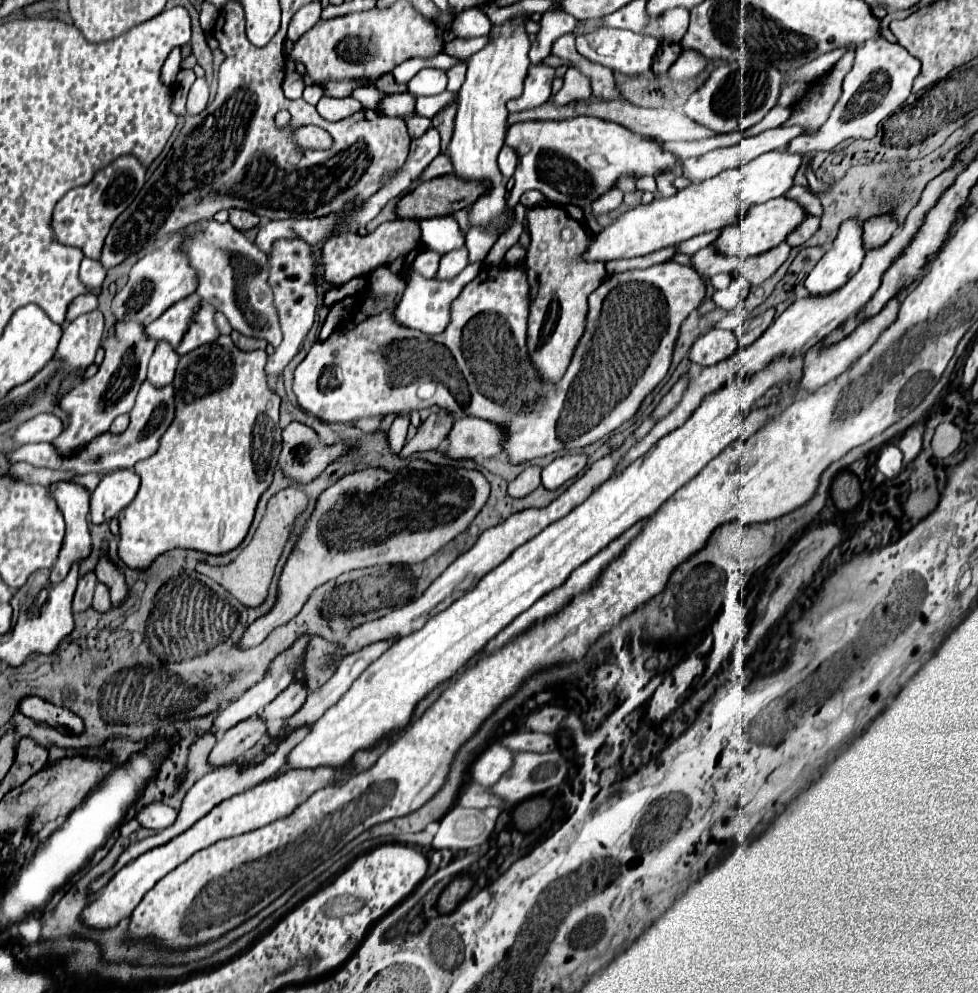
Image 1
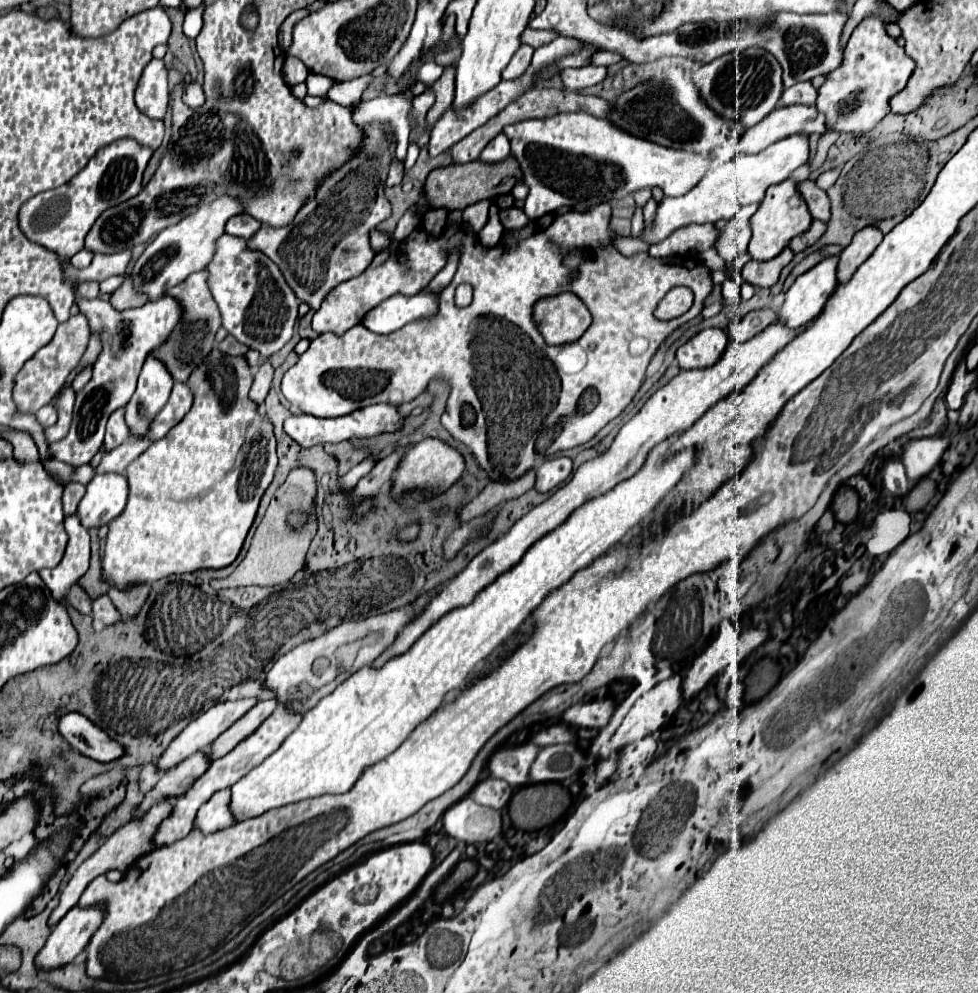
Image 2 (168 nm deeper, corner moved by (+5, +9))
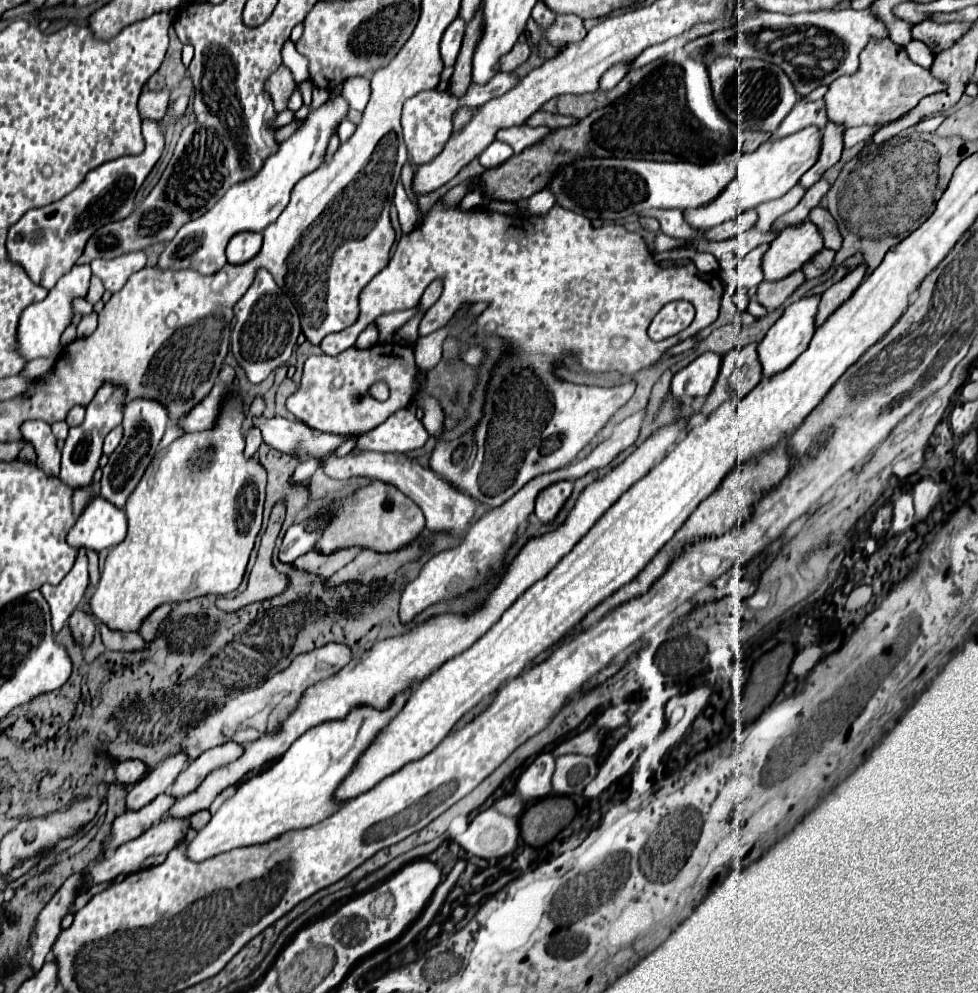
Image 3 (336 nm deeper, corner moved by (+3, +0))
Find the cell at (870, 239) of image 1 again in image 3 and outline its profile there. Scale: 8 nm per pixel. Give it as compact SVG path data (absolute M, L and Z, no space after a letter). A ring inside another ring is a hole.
M862 262L858 264L854 270L850 270L840 282L832 284L824 294L822 294L822 300L820 300L820 308L818 308L818 314L816 314L816 324L820 326L844 300L848 300L848 296L852 296L852 292L858 288L858 284L862 282L862 278L866 276L866 270L868 266Z

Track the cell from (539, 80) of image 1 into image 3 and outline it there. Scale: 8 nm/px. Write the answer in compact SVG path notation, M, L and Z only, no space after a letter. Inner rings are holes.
M460 106L456 112L454 112L454 116L452 116L452 134L458 134L470 120L472 120L472 116L478 112L480 108L470 108L470 106Z

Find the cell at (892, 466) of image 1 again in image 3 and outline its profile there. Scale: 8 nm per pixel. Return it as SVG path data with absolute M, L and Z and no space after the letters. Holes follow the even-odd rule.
M896 490L894 494L894 518L892 518L892 530L894 534L902 534L916 522L914 518L914 506L912 506L912 494L906 490Z

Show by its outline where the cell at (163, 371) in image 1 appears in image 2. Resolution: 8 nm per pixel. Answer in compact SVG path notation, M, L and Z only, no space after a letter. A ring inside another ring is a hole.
M148 357L140 371L138 387L124 407L128 431L138 431L138 435L146 435L146 427L150 427L154 415L158 415L158 411L166 405L172 385L174 381L164 363Z

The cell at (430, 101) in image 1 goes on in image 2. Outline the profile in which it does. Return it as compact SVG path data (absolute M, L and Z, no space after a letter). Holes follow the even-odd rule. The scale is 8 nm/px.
M402 93L402 95L380 95L372 101L358 103L354 109L354 123L360 127L370 123L370 121L386 121L394 127L398 135L398 147L396 147L396 161L406 159L406 149L408 149L408 135L410 135L410 123L408 123L408 107L412 103L412 97Z

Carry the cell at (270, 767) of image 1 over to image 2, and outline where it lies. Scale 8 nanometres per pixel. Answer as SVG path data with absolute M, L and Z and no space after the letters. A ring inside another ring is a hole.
M162 799L158 805L152 805L152 807L146 811L144 817L128 821L126 825L118 827L110 837L106 837L104 843L96 849L96 853L90 855L90 857L76 869L76 873L72 875L72 879L68 881L68 885L62 889L62 893L60 893L60 903L58 903L58 907L50 913L48 927L54 927L54 925L58 923L58 919L62 919L62 915L66 915L66 911L70 911L70 907L74 907L74 905L78 903L80 895L84 893L84 889L88 887L88 883L90 883L92 879L96 879L98 875L104 875L104 873L110 871L110 869L118 869L118 871L124 873L138 857L142 857L142 855L146 855L148 851L152 851L152 849L154 849L152 835L154 835L154 831L158 829L158 823L162 823L162 819L166 819L166 815L170 815L172 803L174 803L172 799Z

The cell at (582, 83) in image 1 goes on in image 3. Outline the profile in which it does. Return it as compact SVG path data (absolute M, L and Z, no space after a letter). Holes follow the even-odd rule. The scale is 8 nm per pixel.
M618 64L600 78L600 90L612 90L628 72L628 64Z

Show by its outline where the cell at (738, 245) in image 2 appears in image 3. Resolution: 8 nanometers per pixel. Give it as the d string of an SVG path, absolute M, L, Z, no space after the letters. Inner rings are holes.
M794 186L794 188L792 188L792 190L788 190L784 196L780 196L780 198L776 198L776 200L770 200L770 202L760 204L760 206L756 208L758 220L756 220L754 228L756 228L756 230L760 230L760 232L768 232L770 224L772 224L778 216L782 216L782 214L790 212L790 210L800 202L800 198L804 196L804 192L806 192L804 188Z

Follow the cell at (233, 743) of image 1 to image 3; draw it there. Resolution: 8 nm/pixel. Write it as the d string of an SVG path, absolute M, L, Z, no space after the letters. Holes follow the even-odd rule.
M160 794L156 796L148 806L136 810L136 812L126 812L118 816L112 824L112 840L106 848L116 848L118 844L124 844L140 834L144 834L152 824L160 822L162 816L176 804L178 798L170 794Z

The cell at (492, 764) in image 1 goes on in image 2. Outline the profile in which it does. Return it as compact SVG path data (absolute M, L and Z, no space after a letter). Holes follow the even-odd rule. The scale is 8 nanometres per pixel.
M532 741L524 743L524 745L516 745L516 747L502 747L498 749L490 761L488 761L488 773L492 777L504 779L506 783L510 783L510 787L524 787L530 783L530 767L538 755L540 747Z

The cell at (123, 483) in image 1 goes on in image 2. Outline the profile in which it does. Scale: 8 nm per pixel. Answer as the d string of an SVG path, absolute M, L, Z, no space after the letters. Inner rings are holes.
M118 473L96 475L88 485L86 493L76 509L82 527L102 527L114 521L126 507L128 481Z

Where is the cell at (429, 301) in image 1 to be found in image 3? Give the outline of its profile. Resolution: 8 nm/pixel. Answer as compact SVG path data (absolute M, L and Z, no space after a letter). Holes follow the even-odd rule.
M372 322L372 324L368 324L368 326L364 328L364 332L358 336L356 348L370 348L370 346L374 346L374 344L378 342L378 338L380 338L380 330L378 330L376 322Z

